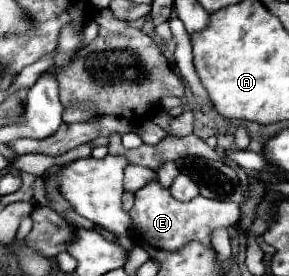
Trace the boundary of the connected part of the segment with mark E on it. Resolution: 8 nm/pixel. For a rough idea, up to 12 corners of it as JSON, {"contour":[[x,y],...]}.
{"contour":[[152,180],[130,210],[150,246],[210,246],[214,228],[234,226],[238,203],[202,196],[178,202]]}

